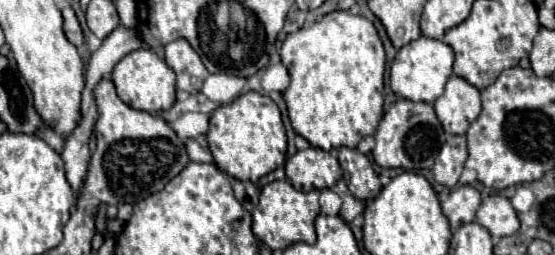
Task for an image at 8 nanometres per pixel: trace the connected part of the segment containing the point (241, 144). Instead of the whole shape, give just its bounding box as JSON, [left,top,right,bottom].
[207,91,287,183]

